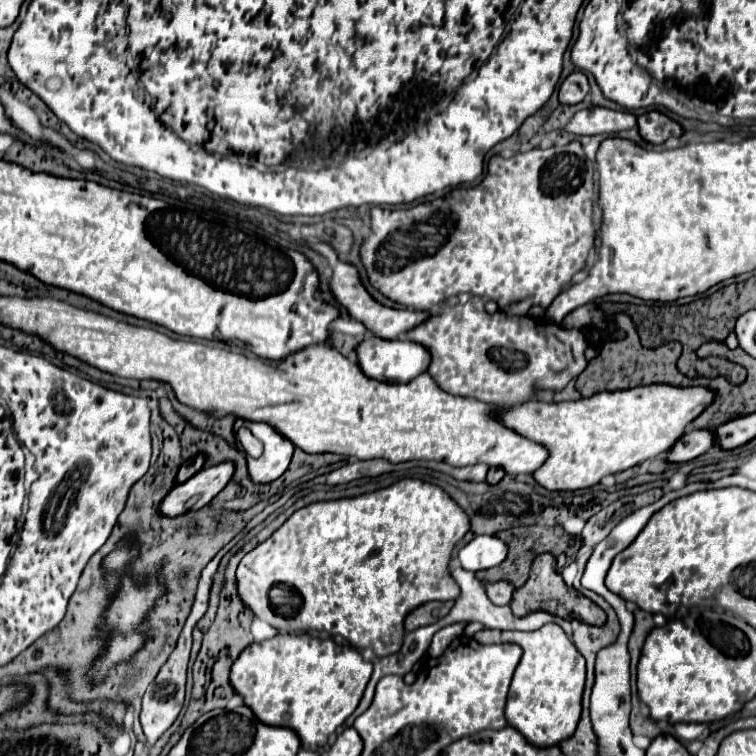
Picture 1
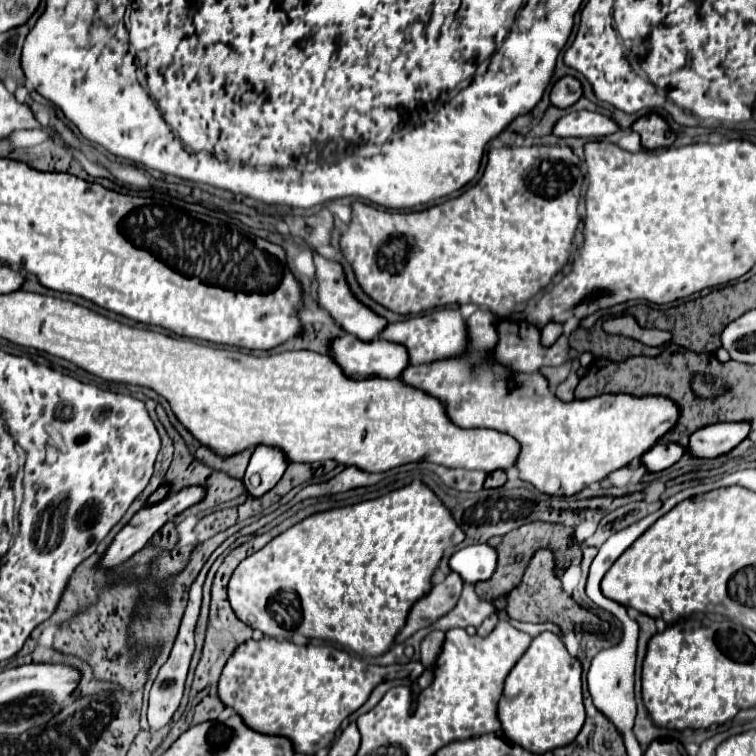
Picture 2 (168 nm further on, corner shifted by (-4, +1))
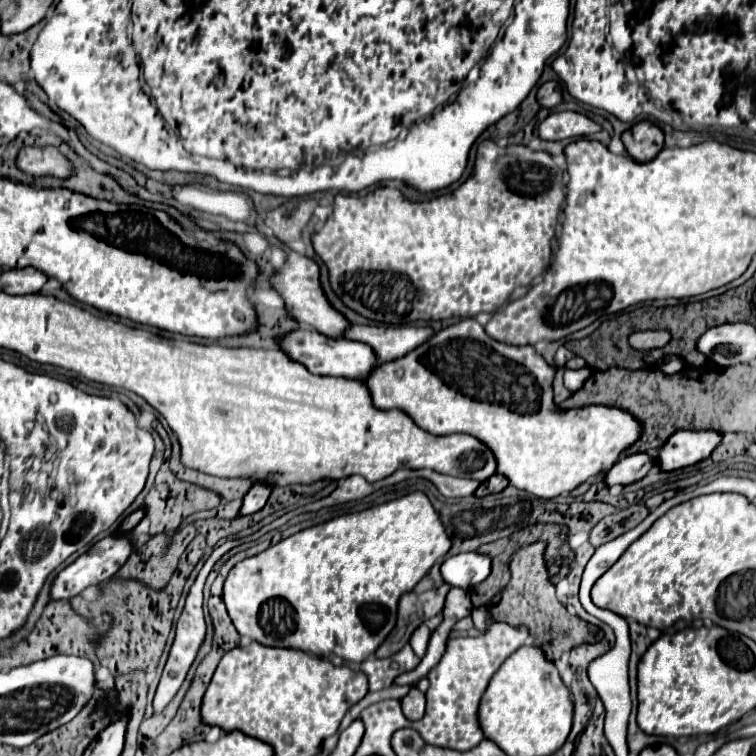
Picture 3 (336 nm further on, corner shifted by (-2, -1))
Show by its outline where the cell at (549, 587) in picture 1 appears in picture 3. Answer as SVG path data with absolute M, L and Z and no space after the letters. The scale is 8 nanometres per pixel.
M536 541L532 545L524 545L520 547L512 559L510 559L510 581L504 587L504 591L492 599L492 603L488 605L488 613L490 613L490 623L502 621L508 623L512 627L526 627L534 637L534 645L542 649L544 657L548 657L548 661L558 661L566 651L582 645L582 643L598 643L604 633L582 621L580 617L570 615L562 603L556 599L556 589L548 579L548 571L546 571L546 563L544 563L544 549L546 543L544 541Z

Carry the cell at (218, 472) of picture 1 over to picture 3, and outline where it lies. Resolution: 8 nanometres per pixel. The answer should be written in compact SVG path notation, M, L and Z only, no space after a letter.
M110 535L100 539L98 543L94 543L84 555L80 555L74 563L70 563L68 567L64 567L52 581L50 587L50 599L72 599L76 595L80 595L82 589L86 589L88 585L100 585L104 581L108 581L128 559L128 555L132 553L132 543L128 539L128 535Z

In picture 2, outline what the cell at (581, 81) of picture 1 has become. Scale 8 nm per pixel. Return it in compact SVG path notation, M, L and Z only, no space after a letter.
M566 75L566 77L558 79L554 83L552 91L550 91L552 105L556 105L560 109L566 109L566 107L574 105L580 97L582 97L582 83L572 75Z

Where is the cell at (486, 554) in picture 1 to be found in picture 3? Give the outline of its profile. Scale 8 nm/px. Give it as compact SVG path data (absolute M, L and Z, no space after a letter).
M458 553L442 563L440 573L444 583L452 587L470 589L488 577L490 557L480 553Z

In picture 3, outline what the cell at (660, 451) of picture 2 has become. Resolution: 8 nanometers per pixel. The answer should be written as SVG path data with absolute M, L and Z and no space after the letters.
M646 453L628 455L628 457L622 457L620 461L616 461L616 465L612 465L612 469L606 471L604 483L606 483L606 487L630 485L630 483L642 479L652 467L654 467L654 459L648 457Z

